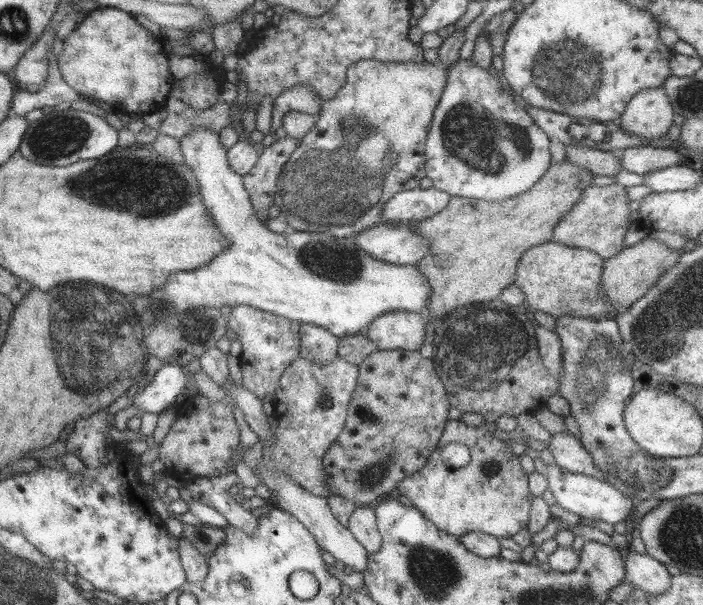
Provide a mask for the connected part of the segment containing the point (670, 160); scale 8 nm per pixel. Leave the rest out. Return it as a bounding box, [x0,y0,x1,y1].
[618,144,683,176]

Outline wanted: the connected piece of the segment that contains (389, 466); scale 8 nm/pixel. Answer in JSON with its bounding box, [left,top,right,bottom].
[321,350,449,507]

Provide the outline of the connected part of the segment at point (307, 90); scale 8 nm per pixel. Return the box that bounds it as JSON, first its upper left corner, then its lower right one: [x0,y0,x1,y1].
[270,84,321,130]

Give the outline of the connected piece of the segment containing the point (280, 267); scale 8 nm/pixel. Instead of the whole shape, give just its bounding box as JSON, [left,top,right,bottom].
[131,128,431,338]

